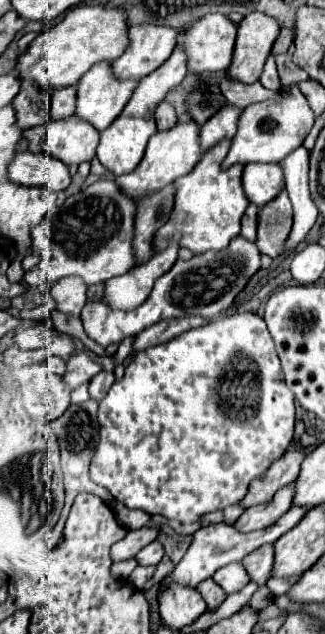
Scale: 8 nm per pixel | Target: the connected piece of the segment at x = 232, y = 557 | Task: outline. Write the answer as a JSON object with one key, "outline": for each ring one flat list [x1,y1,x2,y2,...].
{"outline":[[292,507,286,515,282,515,274,525,260,529,260,531,250,531,250,533,240,533,230,525,208,525,200,531,194,533,194,541,190,545,190,549,186,551,184,559,174,567,174,571,164,579,164,581,172,581,172,583,182,583,182,585,192,585,196,587,200,581,208,579,214,575,216,569,234,563,234,561,242,561,246,555,250,555,252,551,256,551,258,547,266,545,266,543,274,543,278,541,286,531,290,531,306,513,306,507]]}

